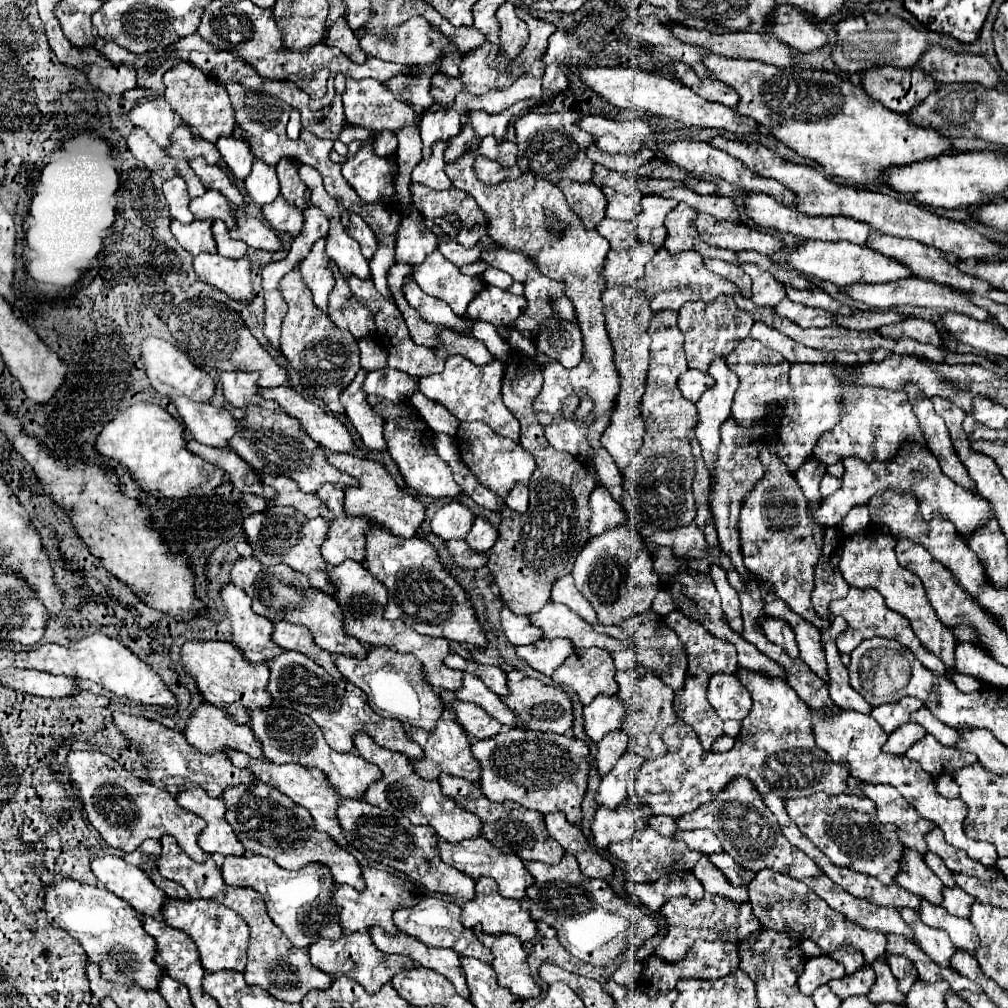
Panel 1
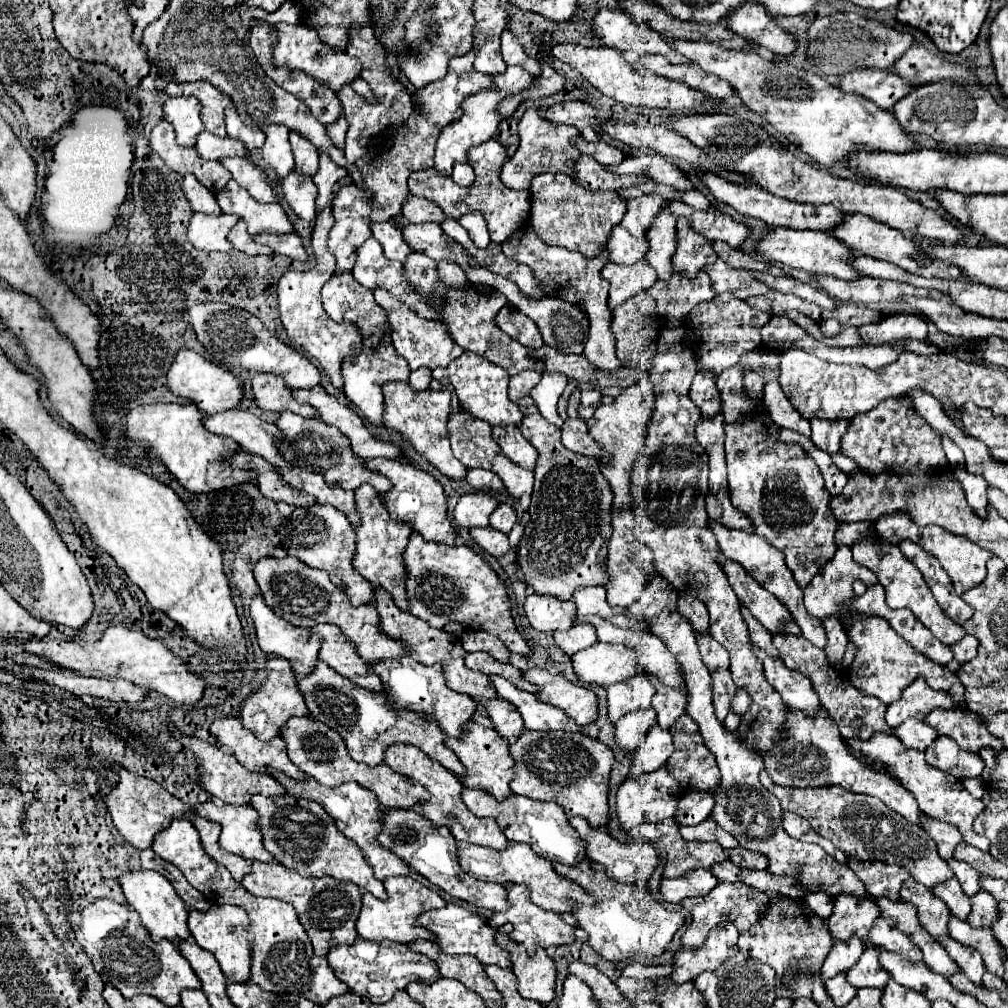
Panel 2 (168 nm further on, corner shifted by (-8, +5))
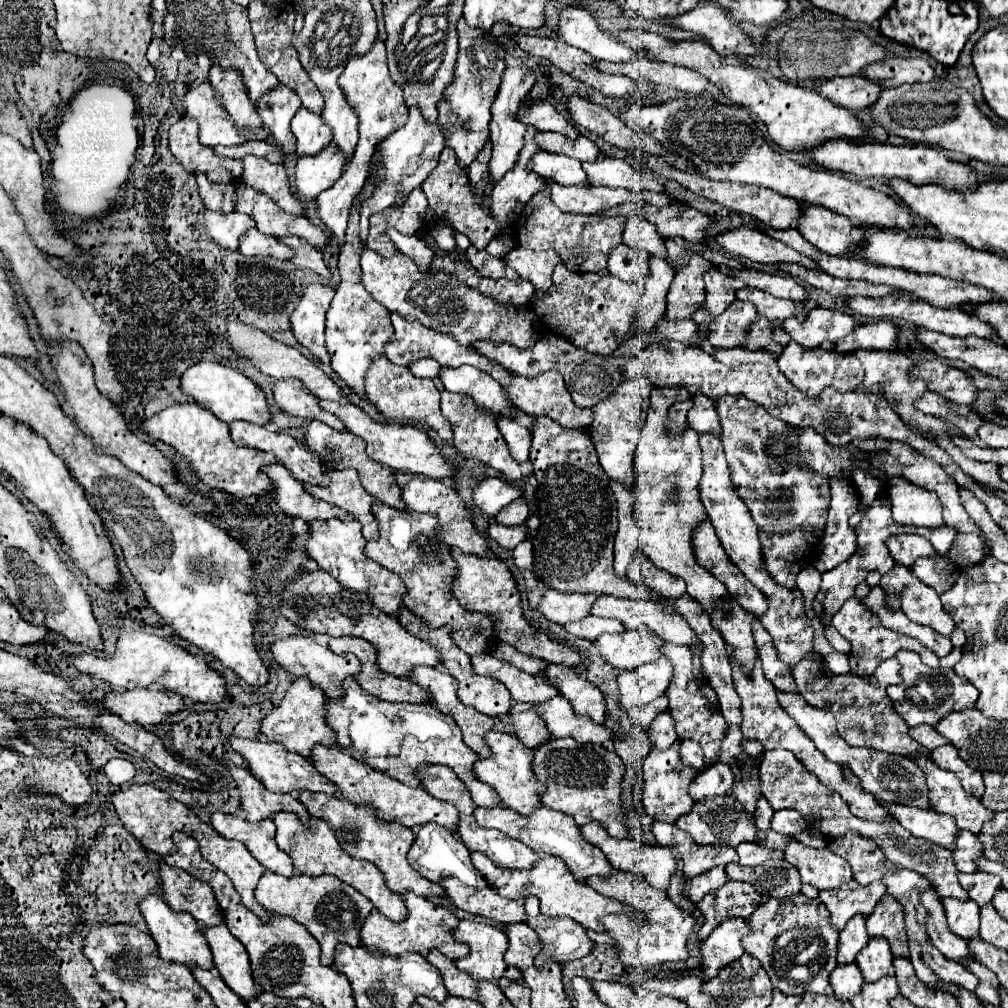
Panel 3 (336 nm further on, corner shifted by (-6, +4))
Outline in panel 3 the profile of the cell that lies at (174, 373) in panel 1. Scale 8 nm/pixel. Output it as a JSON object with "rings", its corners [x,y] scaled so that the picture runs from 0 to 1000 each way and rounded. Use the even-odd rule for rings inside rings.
{"rings":[[[198,359],[188,363],[181,373],[181,387],[183,391],[190,393],[200,405],[206,405],[210,411],[214,411],[214,415],[218,415],[220,419],[242,417],[258,423],[264,423],[268,419],[268,405],[262,387],[240,369],[226,363],[214,359]]]}

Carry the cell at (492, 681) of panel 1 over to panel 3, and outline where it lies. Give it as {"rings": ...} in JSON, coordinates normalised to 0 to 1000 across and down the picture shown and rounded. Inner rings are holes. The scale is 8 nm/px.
{"rings":[[[486,649],[470,651],[468,661],[470,661],[472,669],[486,671],[486,673],[502,679],[504,685],[508,687],[510,696],[542,696],[544,692],[554,690],[554,685],[550,681],[546,681],[546,677],[542,673],[522,669],[522,667],[514,665],[512,661],[508,661],[496,653],[490,653]]]}

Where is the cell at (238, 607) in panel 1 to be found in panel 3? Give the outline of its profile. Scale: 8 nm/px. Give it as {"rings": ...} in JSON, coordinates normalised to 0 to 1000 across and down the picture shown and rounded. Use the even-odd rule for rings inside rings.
{"rings":[[[288,631],[274,635],[268,645],[290,671],[306,673],[306,677],[310,677],[310,681],[317,681],[325,692],[337,692],[341,673],[353,671],[357,667],[357,655],[353,651],[335,651],[325,641],[317,639],[312,631]]]}

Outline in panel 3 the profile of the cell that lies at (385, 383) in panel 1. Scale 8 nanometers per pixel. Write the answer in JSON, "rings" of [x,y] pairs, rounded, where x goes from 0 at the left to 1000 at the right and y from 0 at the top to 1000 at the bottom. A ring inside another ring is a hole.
{"rings":[[[417,357],[407,363],[407,369],[415,375],[433,375],[437,371],[437,361],[433,357]]]}

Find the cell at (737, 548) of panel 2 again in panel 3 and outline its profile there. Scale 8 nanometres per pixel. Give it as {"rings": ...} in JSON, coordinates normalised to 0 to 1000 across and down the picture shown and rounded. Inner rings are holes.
{"rings":[[[794,522],[782,530],[762,530],[758,528],[758,556],[766,573],[782,583],[790,581],[790,569],[798,562],[798,554],[806,548],[810,534],[806,522]]]}

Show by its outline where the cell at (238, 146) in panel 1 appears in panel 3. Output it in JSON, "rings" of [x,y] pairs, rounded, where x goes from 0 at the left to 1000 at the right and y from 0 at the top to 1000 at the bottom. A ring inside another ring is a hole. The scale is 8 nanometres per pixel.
{"rings":[[[210,63],[206,79],[214,87],[214,95],[220,99],[234,125],[260,125],[256,109],[250,105],[250,101],[246,101],[246,93],[242,93],[242,81],[238,81],[238,73],[234,73],[232,67],[218,69],[218,65]]]}

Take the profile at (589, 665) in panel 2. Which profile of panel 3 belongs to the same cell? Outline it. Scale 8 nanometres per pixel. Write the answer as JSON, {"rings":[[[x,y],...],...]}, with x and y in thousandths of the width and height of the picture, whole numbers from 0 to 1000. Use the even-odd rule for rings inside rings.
{"rings":[[[635,621],[635,625],[619,625],[615,629],[597,629],[591,635],[595,651],[613,665],[629,665],[641,657],[653,655],[657,639],[659,635],[651,633],[641,621]]]}

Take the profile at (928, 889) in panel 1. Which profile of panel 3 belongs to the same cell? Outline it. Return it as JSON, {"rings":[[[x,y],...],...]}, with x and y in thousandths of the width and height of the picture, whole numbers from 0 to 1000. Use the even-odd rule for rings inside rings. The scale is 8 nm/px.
{"rings":[[[937,891],[935,897],[937,897],[937,903],[938,903],[942,923],[956,933],[970,933],[972,899],[964,893],[954,895],[954,893],[948,893],[948,891]]]}

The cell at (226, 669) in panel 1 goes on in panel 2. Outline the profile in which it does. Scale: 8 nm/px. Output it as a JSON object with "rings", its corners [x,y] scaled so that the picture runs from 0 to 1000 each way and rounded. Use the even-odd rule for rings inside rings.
{"rings":[[[266,652],[264,654],[264,676],[262,680],[248,688],[240,699],[238,699],[238,715],[244,723],[254,727],[258,733],[268,733],[276,729],[276,723],[286,715],[290,709],[306,709],[306,703],[302,699],[302,691],[294,682],[292,676],[292,666],[284,654],[276,652]]]}

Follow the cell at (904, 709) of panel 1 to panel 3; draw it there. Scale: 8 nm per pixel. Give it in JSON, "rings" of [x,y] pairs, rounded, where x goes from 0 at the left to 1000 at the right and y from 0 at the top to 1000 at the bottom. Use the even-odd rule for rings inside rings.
{"rings":[[[891,645],[889,649],[895,665],[895,677],[893,679],[883,679],[879,683],[881,692],[885,694],[889,706],[901,716],[901,720],[913,720],[913,718],[923,718],[927,720],[927,716],[933,716],[933,712],[937,712],[937,708],[942,706],[952,706],[958,702],[964,702],[972,690],[972,687],[968,685],[968,681],[964,681],[964,677],[952,673],[944,663],[937,663],[931,661],[929,665],[917,661],[913,657],[913,651],[905,645]]]}

